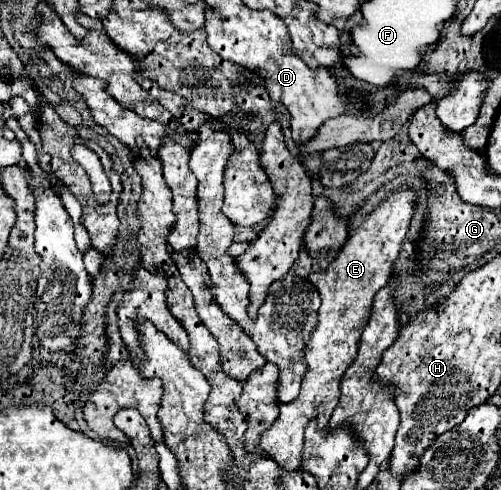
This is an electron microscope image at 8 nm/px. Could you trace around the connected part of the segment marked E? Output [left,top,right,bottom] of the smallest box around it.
[259,186,415,470]

